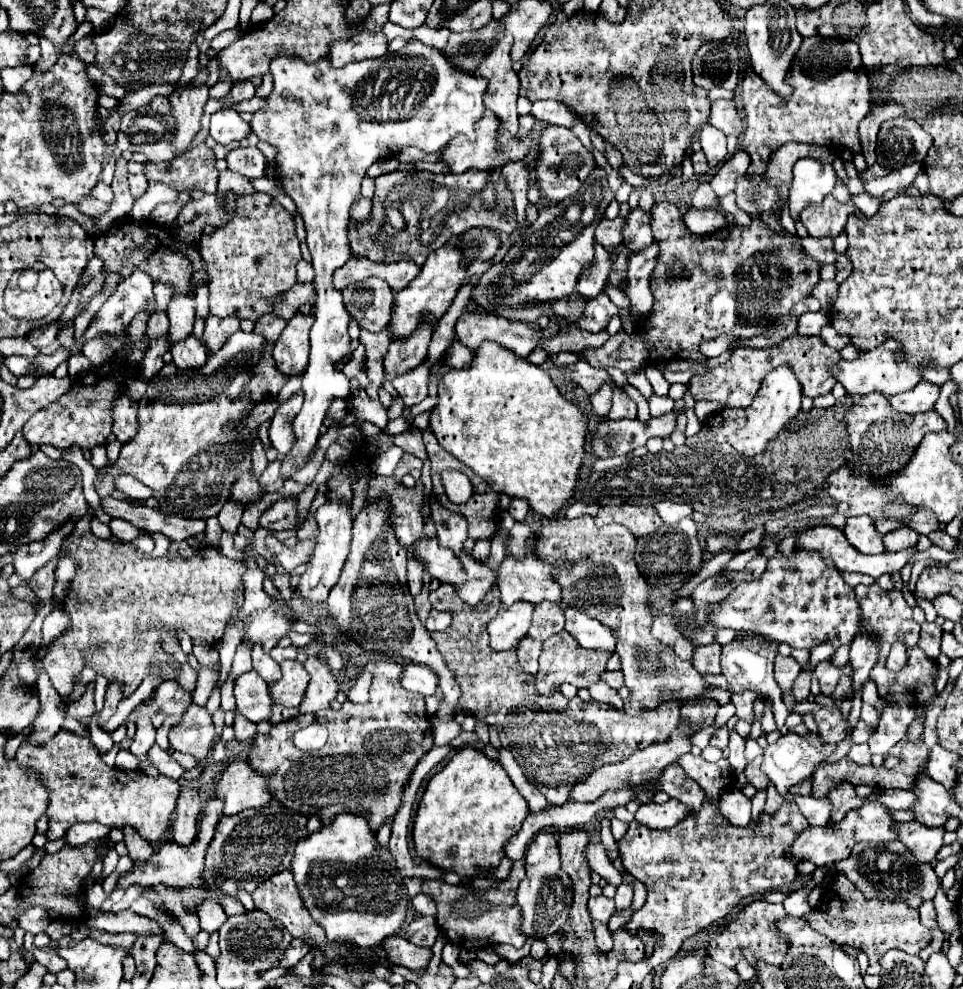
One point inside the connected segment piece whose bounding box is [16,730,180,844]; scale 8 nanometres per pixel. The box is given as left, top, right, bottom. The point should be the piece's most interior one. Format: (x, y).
(82, 788)

